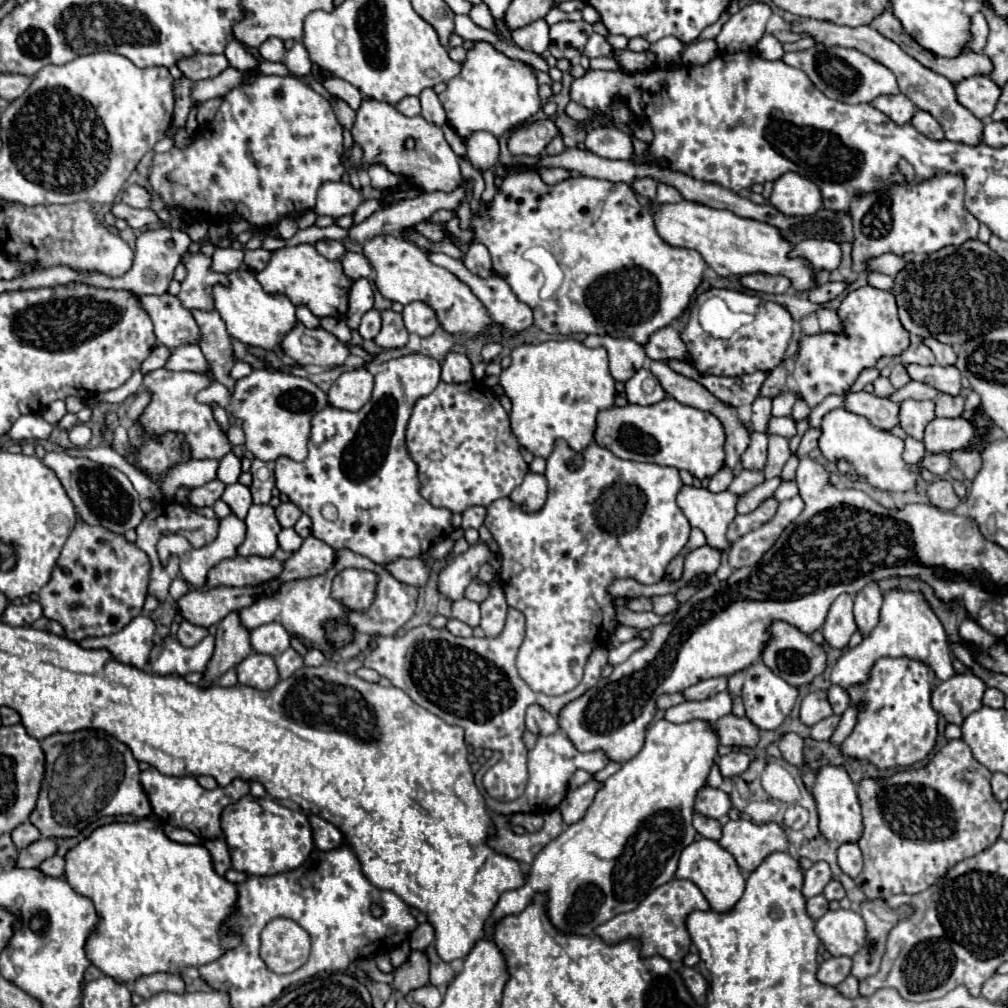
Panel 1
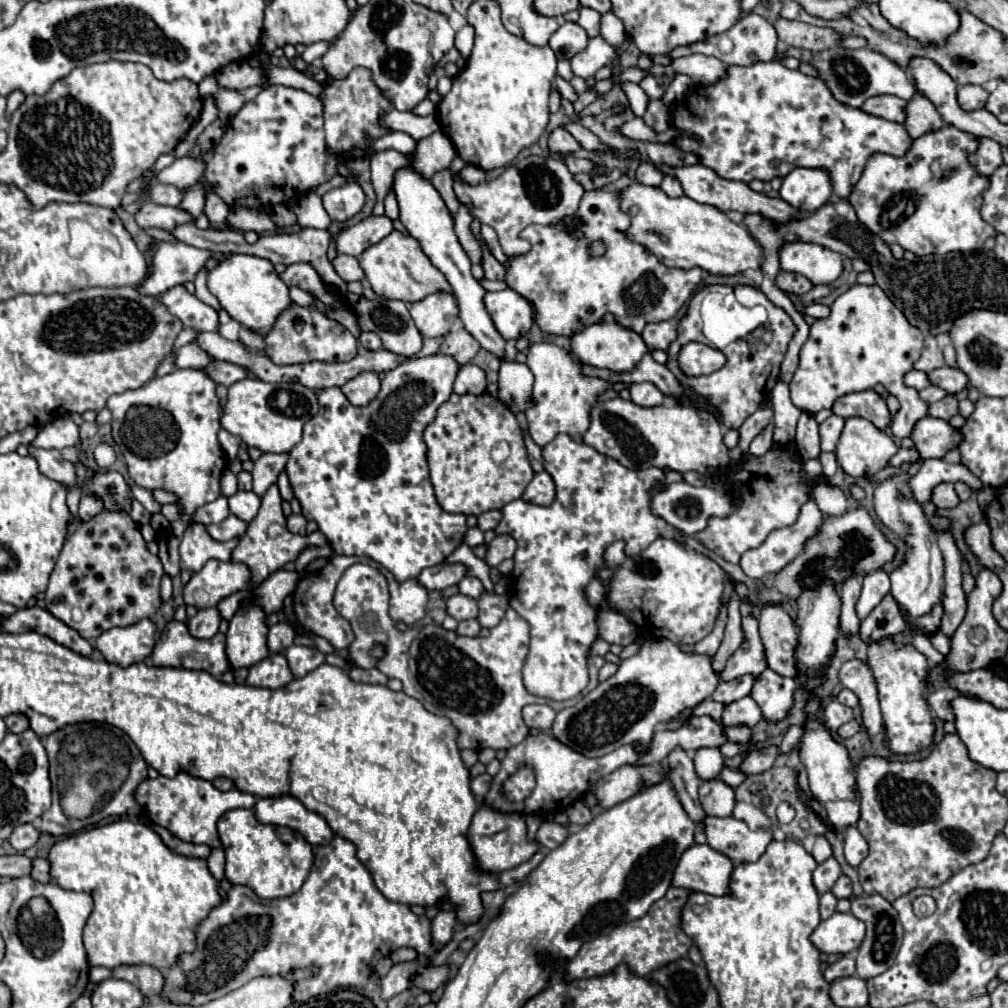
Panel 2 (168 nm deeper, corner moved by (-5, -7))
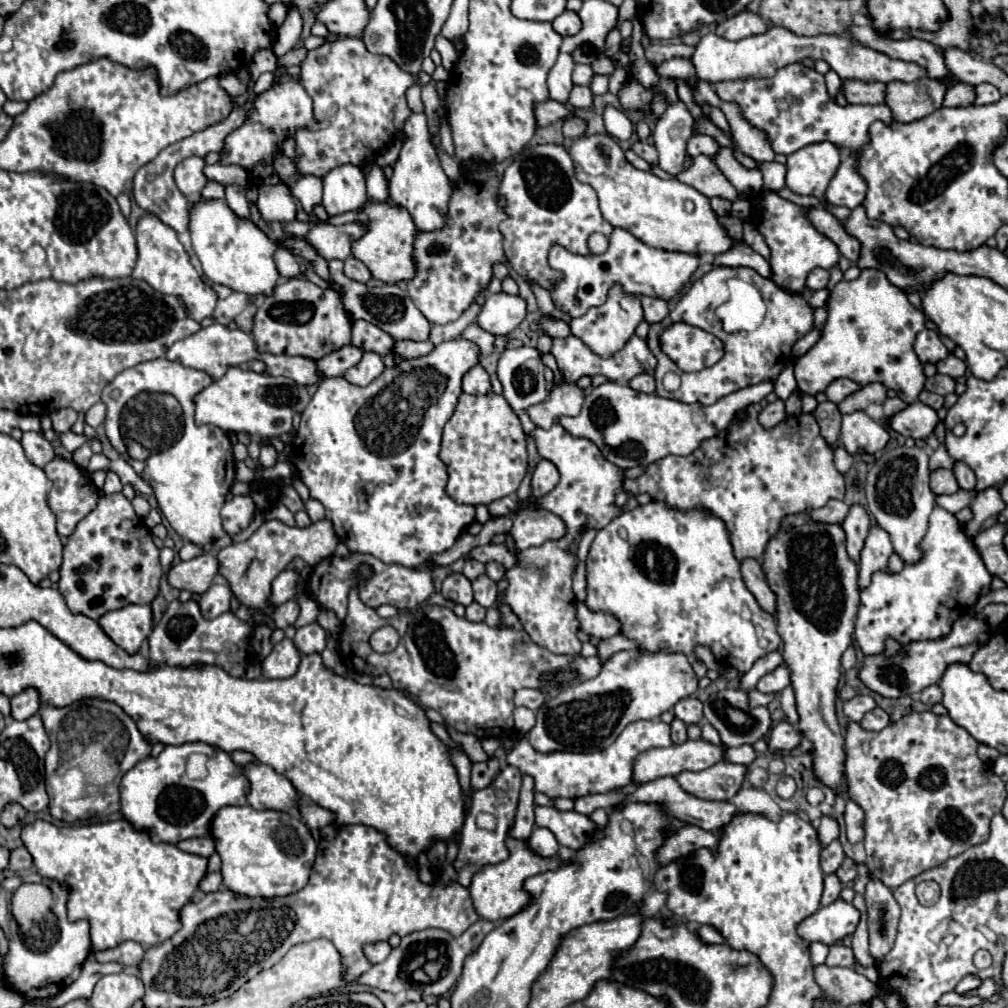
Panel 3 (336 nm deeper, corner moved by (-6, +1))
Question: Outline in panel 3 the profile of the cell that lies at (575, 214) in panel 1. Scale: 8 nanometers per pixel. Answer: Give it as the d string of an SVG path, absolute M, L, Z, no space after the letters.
M614 229L612 247L608 247L604 255L580 257L580 255L566 251L560 245L554 245L550 251L548 263L552 269L564 273L564 279L552 289L556 307L570 313L572 317L580 317L590 307L604 303L606 293L614 283L620 283L624 291L632 295L652 295L652 297L660 297L668 301L680 291L680 287L698 269L700 261L692 253L678 253L678 251L664 251L664 249L648 247L626 229Z

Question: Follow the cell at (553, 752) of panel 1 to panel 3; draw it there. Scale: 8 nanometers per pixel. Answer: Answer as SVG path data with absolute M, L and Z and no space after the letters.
M634 721L630 723L620 737L604 751L596 753L570 753L570 751L554 751L554 753L538 753L532 749L528 739L520 739L516 747L506 756L506 763L518 767L522 773L528 773L536 781L536 791L548 797L568 797L580 799L592 793L606 793L612 789L622 789L632 783L632 767L636 755L656 749L670 747L670 725L662 721Z

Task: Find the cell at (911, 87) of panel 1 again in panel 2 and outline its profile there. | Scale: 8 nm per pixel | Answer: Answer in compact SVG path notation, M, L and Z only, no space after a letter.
M979 137L977 149L969 155L969 163L979 171L981 175L991 175L999 165L1003 165L1001 159L1001 145L995 143L993 139Z

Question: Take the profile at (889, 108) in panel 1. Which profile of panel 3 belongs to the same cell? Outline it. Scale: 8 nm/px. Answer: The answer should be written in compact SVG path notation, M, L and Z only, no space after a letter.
M846 79L842 81L840 93L846 97L848 103L884 103L884 89L886 85L880 81L872 81L872 83L864 83L864 81L856 81L856 79Z

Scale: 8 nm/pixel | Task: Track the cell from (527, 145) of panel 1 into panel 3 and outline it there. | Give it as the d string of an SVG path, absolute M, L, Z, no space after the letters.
M568 117L564 121L562 131L564 131L564 137L566 139L576 139L576 137L582 137L584 135L586 127L588 127L588 123L584 119L580 119L580 117Z

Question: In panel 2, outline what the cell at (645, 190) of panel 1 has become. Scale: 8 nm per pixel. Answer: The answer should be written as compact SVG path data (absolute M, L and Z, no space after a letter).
M641 159L637 169L637 181L647 187L659 187L663 181L663 173L659 173L649 159Z

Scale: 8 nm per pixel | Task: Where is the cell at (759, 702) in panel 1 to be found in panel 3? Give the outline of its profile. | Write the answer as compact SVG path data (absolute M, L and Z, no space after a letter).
M780 665L778 669L774 669L772 673L768 673L768 675L764 675L760 681L758 681L758 685L756 685L756 689L760 691L760 693L780 693L784 687L788 687L790 685L790 669L786 667L786 665Z

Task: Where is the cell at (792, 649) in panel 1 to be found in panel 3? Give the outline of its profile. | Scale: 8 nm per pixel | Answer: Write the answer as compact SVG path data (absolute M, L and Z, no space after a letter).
M756 559L742 561L742 579L744 579L744 585L750 589L750 593L756 597L756 601L760 603L760 607L774 615L776 613L776 595L768 587L762 567Z

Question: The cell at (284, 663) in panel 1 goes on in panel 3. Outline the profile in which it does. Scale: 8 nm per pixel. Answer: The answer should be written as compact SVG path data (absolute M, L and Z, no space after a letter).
M314 621L296 629L294 643L300 649L300 653L320 653L326 647L326 631Z

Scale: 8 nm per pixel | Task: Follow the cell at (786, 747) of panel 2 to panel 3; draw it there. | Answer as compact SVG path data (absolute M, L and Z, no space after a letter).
M786 687L780 693L780 703L782 703L782 711L786 713L788 721L792 725L796 725L798 723L798 713L796 713L796 701L794 701L794 689L792 687Z

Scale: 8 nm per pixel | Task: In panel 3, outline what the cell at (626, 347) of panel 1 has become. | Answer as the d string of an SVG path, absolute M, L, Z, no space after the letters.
M612 285L608 291L608 299L600 307L592 307L586 315L576 317L570 321L572 335L580 337L594 353L602 357L610 357L616 351L620 351L626 341L634 335L634 329L638 323L644 319L642 315L642 305L640 305L640 295L628 295L620 285Z

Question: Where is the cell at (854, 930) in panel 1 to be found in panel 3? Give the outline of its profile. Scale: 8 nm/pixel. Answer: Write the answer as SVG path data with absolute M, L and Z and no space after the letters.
M836 899L828 907L820 907L816 913L798 923L798 935L812 943L820 941L824 945L832 945L842 941L846 935L852 935L858 925L860 913L852 903Z

